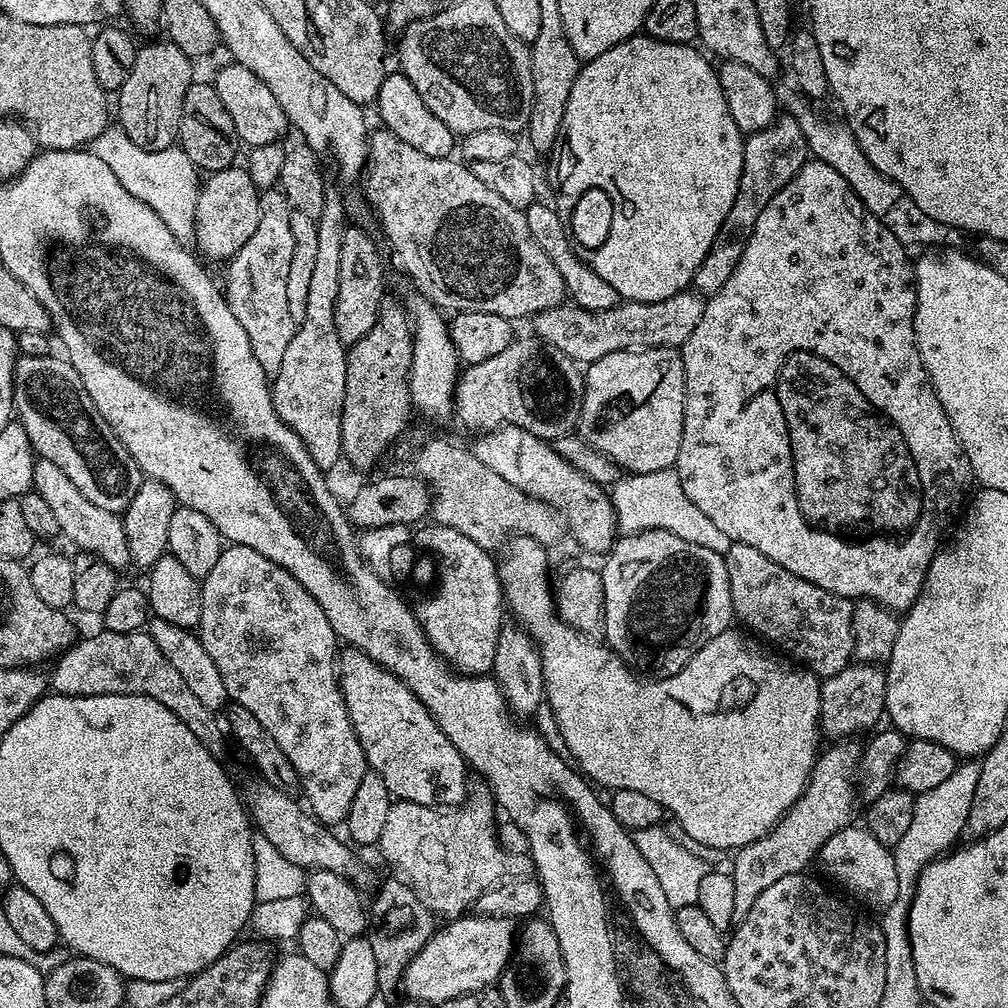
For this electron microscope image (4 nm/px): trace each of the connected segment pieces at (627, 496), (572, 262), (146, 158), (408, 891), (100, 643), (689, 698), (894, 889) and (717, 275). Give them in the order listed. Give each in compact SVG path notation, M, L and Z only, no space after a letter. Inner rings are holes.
M675 467L663 468L657 472L637 472L625 475L610 488L612 509L616 511L616 526L621 533L645 532L651 528L661 528L673 532L678 538L686 538L686 542L694 542L694 546L706 546L706 550L714 550L721 554L728 551L729 538L686 498L686 490L682 490L682 482L678 478Z
M534 202L530 207L523 209L526 226L530 226L530 234L534 238L534 242L538 242L538 246L542 246L542 250L546 250L546 258L550 258L550 262L554 262L558 274L562 274L567 299L576 307L585 308L591 312L601 312L616 307L621 303L618 290L614 290L614 286L610 286L602 278L598 278L598 274L594 274L590 265L576 253L564 219L560 217L555 207L551 203L540 203Z
M109 126L92 140L90 151L102 158L106 166L110 166L114 178L118 178L118 182L122 182L122 186L126 186L134 198L146 202L146 206L150 206L150 210L154 210L154 214L166 222L170 234L174 234L180 244L188 246L193 243L195 203L198 202L202 176L196 173L198 165L183 147L147 152L145 148L134 146L134 142L130 142L128 135L118 126Z
M391 878L380 889L375 889L376 897L370 904L370 923L366 937L372 950L374 962L377 963L377 986L379 995L392 996L402 984L402 973L405 966L422 950L422 946L436 932L437 917L414 894L409 884L399 878Z
M100 630L97 636L77 639L72 647L60 653L51 665L50 688L58 696L149 696L154 702L162 702L166 710L170 710L185 726L190 726L190 734L202 742L212 753L219 753L220 728L216 725L217 717L194 694L190 694L190 686L186 686L184 675L178 674L166 658L162 658L162 650L154 646L147 631L130 634L114 634Z
M516 538L511 543L507 545L509 548L508 553L504 556L504 566L502 562L502 567L498 572L502 581L502 600L507 611L509 608L516 615L515 623L523 628L538 645L541 673L544 675L546 708L548 704L553 718L556 719L556 728L560 731L565 746L568 747L567 755L574 761L575 767L593 785L601 784L602 787L608 788L607 790L617 788L638 790L638 794L646 794L646 798L654 798L654 802L663 806L669 817L673 816L680 823L681 830L694 843L701 844L704 848L739 850L745 848L750 842L761 840L767 832L771 832L772 827L780 821L780 817L785 816L794 806L794 802L804 793L805 788L808 787L808 779L812 777L812 769L816 762L818 749L821 747L820 740L822 741L820 730L821 677L809 672L803 666L793 666L783 659L780 661L775 660L772 656L767 656L759 648L761 645L755 639L749 638L743 631L740 633L736 632L737 630L729 630L710 638L710 642L706 642L706 646L702 646L702 650L698 650L698 654L694 654L694 658L690 658L688 665L678 674L665 680L641 678L611 648L595 639L583 636L581 632L576 632L556 615L554 584L553 581L548 581L548 556L544 553L547 552L545 547L536 540L527 538Z
M849 826L835 832L831 838L822 845L818 853L819 863L824 863L824 868L849 892L849 897L857 896L864 904L869 904L872 908L883 910L893 904L898 898L898 870L896 869L896 857L893 849L887 848L874 834L869 832L867 827Z
M789 114L777 115L766 130L751 133L745 139L742 154L742 178L738 182L738 194L734 194L734 206L730 206L730 214L726 214L726 222L718 230L710 250L706 250L706 258L694 270L691 287L697 296L710 297L718 294L726 282L730 282L730 274L734 274L734 266L742 259L742 250L746 250L746 242L750 242L750 234L754 234L754 222L758 222L758 214L766 210L766 202L798 174L798 170L809 159L806 138L795 117Z

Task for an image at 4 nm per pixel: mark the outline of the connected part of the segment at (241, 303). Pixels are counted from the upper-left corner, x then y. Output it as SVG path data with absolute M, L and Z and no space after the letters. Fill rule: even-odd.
M279 187L261 191L259 195L260 217L258 218L258 226L255 227L254 234L247 239L246 244L227 261L226 267L228 267L228 277L225 278L224 284L222 280L222 291L224 299L227 300L230 310L234 314L234 318L238 318L239 325L241 325L242 330L246 332L246 338L249 339L250 350L254 352L254 358L257 359L257 369L259 369L263 375L272 378L275 377L278 366L282 366L282 354L286 354L286 346L290 346L290 338L296 333L296 326L298 323L290 314L290 306L286 303L286 273L290 271L290 257L294 254L294 236L290 234L290 218L292 217L293 209L289 208L288 199L284 197L284 194L280 191Z

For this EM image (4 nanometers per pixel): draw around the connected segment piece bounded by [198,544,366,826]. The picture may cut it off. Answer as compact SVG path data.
M228 544L214 562L214 570L202 577L198 635L209 661L218 666L218 674L226 682L229 701L241 704L262 722L266 734L274 738L296 771L299 791L304 791L311 815L325 826L347 821L358 786L364 781L366 761L340 693L338 637L318 602L285 568L262 558L258 550Z

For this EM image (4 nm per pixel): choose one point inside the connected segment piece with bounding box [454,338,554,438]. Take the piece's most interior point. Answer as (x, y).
(491, 394)

